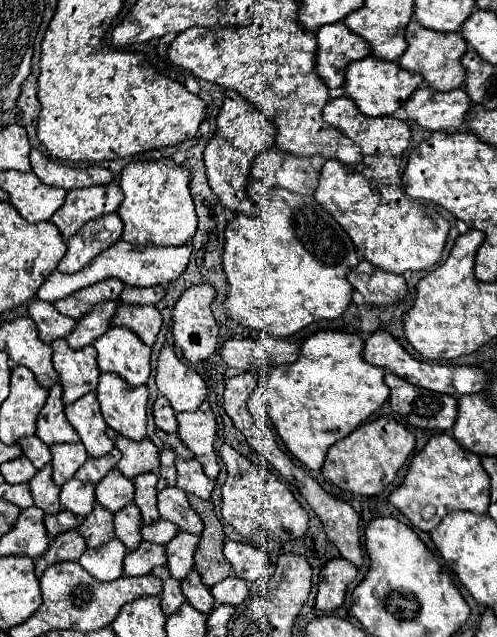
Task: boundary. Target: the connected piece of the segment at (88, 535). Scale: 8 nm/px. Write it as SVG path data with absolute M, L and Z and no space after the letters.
M95 504L93 512L85 518L85 522L77 528L77 532L85 538L89 548L107 544L107 540L115 536L113 534L113 514L101 504Z

